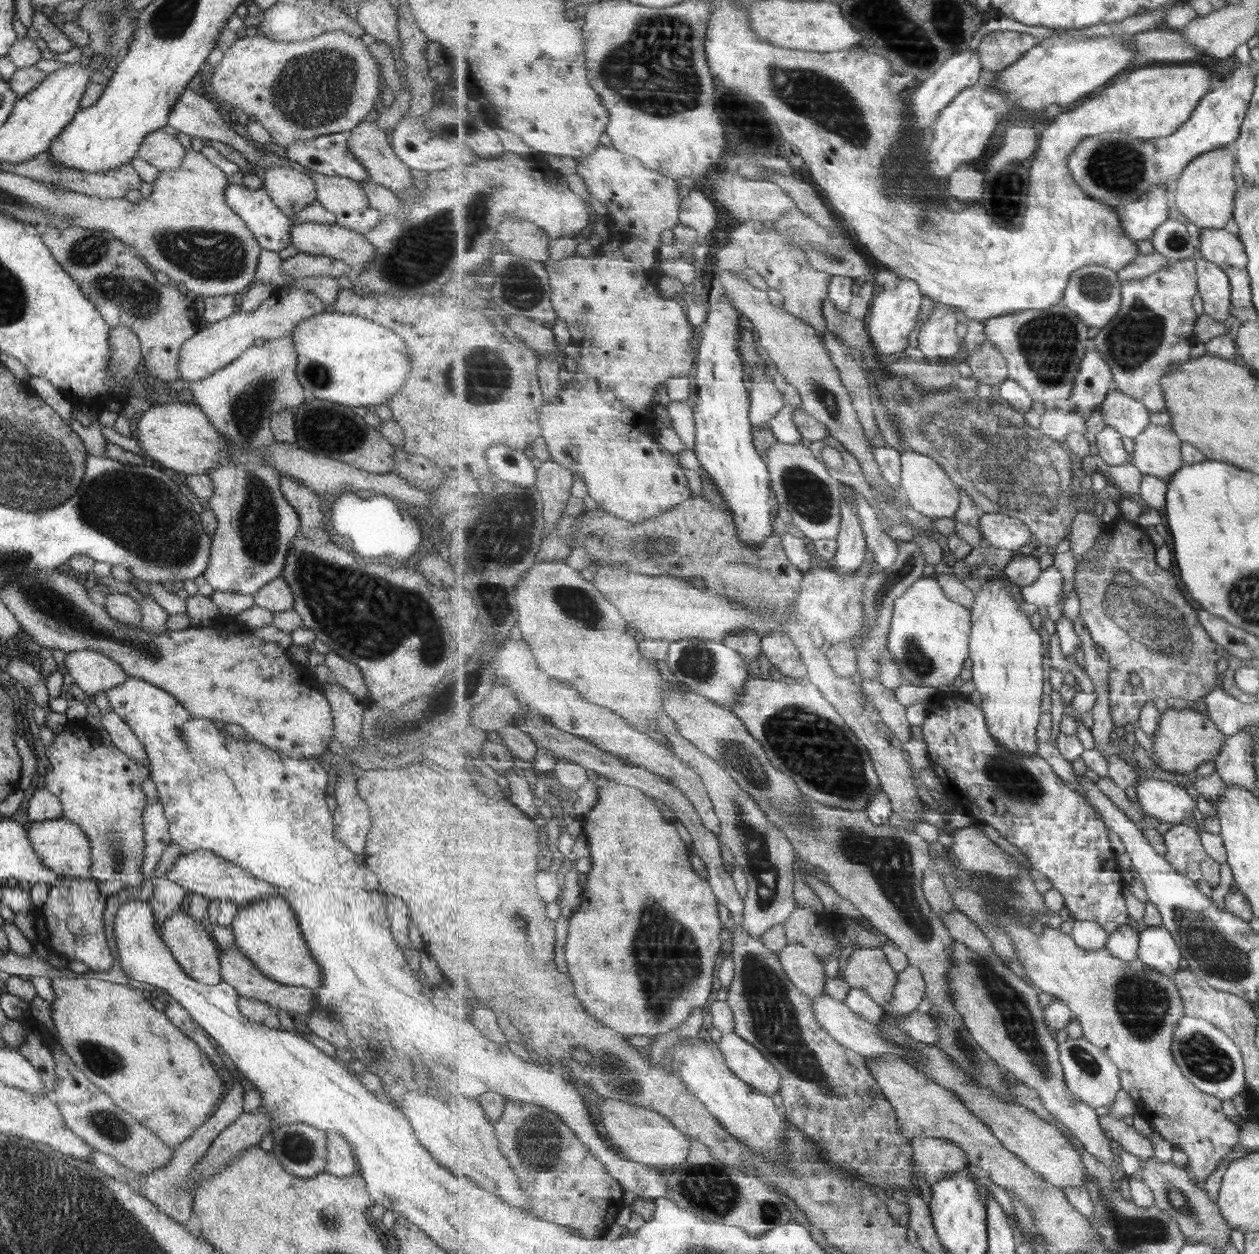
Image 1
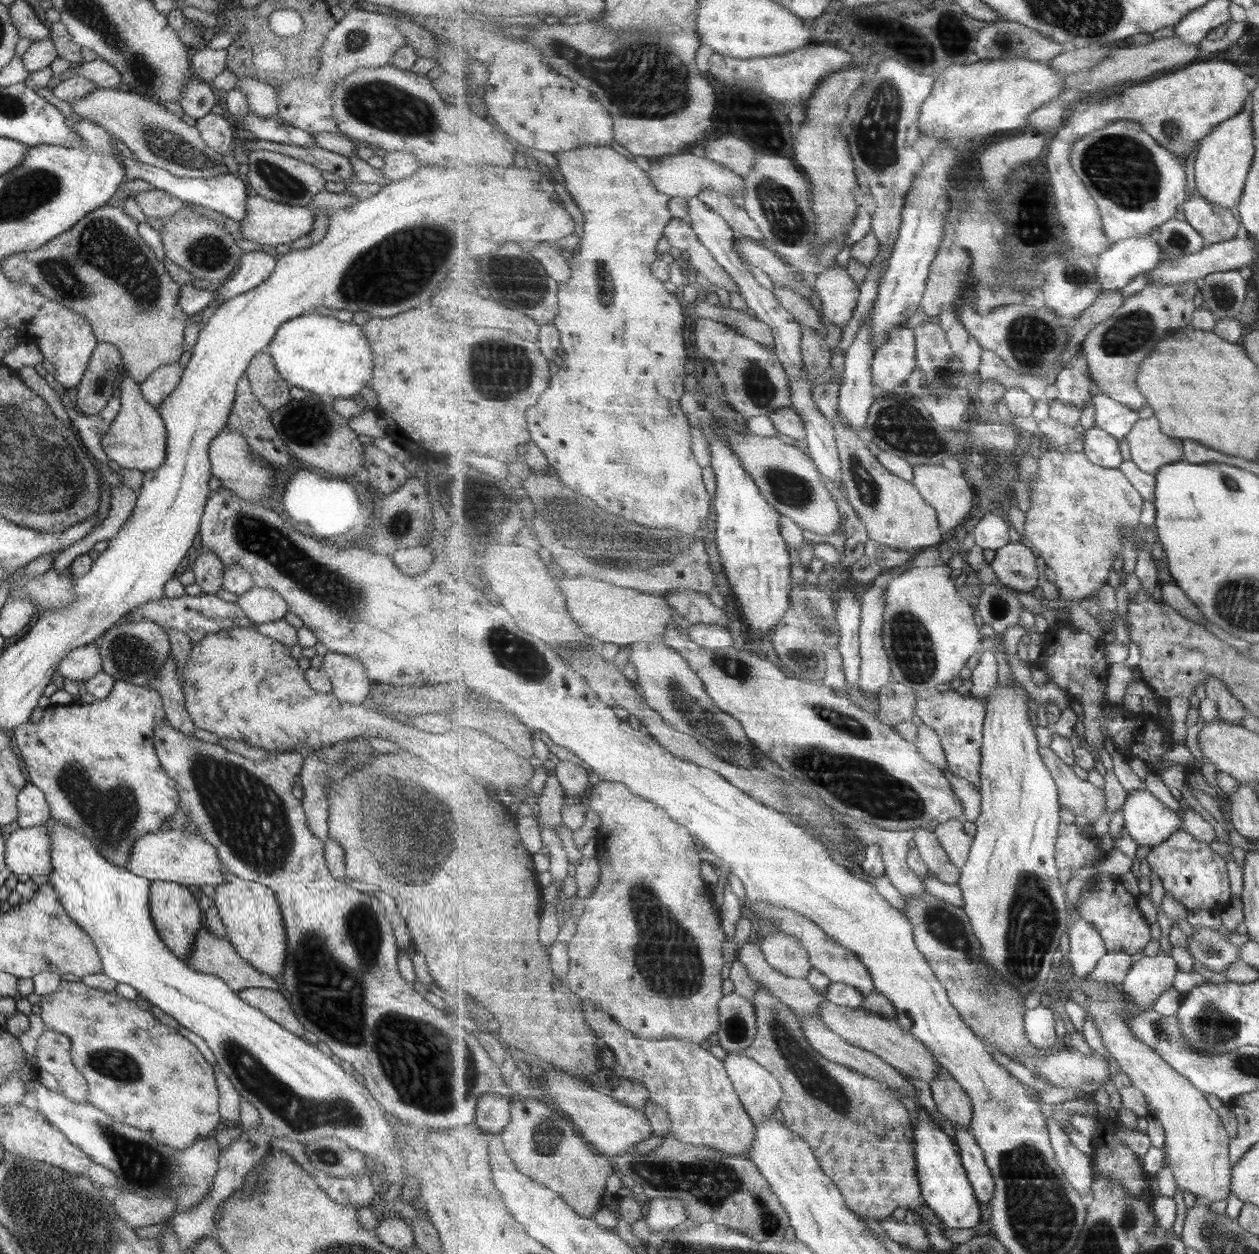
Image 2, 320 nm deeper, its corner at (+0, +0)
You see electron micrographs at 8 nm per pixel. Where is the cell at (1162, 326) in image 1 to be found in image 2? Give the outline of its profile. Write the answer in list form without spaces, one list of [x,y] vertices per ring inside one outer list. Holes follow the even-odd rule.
[[[1200,282],[1183,284],[1150,284],[1141,292],[1132,294],[1125,304],[1105,322],[1098,324],[1081,344],[1086,356],[1089,376],[1097,392],[1117,402],[1140,410],[1149,405],[1149,400],[1137,385],[1141,364],[1151,356],[1156,346],[1172,331],[1183,329],[1194,319],[1195,294],[1201,289]]]

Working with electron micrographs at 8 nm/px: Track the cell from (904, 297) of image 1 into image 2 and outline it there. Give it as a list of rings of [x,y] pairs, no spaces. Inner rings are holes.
[[[906,324],[896,326],[888,340],[875,349],[873,362],[874,387],[883,391],[898,391],[918,366],[916,334]]]

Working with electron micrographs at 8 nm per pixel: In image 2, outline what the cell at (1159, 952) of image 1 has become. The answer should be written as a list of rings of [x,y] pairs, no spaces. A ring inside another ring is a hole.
[[[1161,951],[1159,956],[1144,955],[1133,963],[1123,984],[1137,1012],[1150,1011],[1157,998],[1173,986],[1179,968],[1171,955]]]

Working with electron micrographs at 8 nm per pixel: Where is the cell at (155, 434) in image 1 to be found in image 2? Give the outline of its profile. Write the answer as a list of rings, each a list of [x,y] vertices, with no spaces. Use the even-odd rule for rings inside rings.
[[[126,370],[121,372],[121,380],[117,384],[119,388],[120,408],[117,416],[110,422],[111,426],[101,436],[101,451],[107,458],[110,458],[127,470],[138,470],[145,472],[155,470],[165,460],[165,434],[166,429],[157,409],[147,405],[147,401],[141,397],[140,386],[135,384],[127,375]]]

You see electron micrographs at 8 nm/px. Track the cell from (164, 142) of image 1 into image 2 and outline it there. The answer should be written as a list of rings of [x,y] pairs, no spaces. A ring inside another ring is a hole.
[[[95,87],[85,96],[72,100],[70,108],[74,116],[88,120],[97,124],[112,136],[113,139],[120,140],[133,154],[133,156],[142,163],[149,166],[155,166],[161,170],[169,172],[172,176],[178,178],[214,178],[219,175],[228,174],[228,168],[224,163],[223,156],[209,148],[201,138],[199,131],[195,126],[189,126],[181,121],[176,114],[168,111],[165,105],[156,103],[139,95],[123,92],[119,89],[104,89]]]

